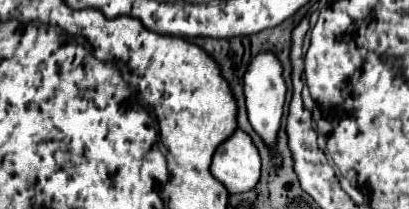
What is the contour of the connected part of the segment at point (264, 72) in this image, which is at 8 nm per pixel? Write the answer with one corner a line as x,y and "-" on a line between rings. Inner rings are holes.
263,52
257,58
253,58
251,66
247,68
245,74
245,98
247,98
247,112
249,112
249,122
253,130
263,138
267,146
275,146
279,128
281,128
281,118
283,118
283,104
285,104
285,82
283,82
283,68
281,62
275,58
271,52

